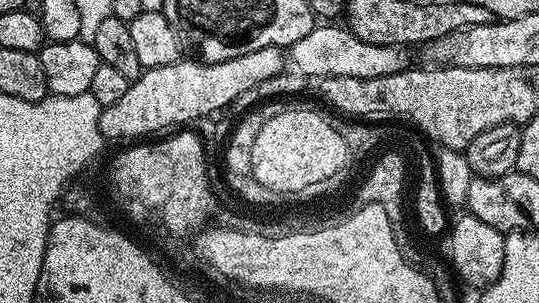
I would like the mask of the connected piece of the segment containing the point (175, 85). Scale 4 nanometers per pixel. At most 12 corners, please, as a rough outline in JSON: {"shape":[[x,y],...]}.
{"shape":[[278,46],[144,69],[102,107],[104,139],[226,111],[285,70]]}

